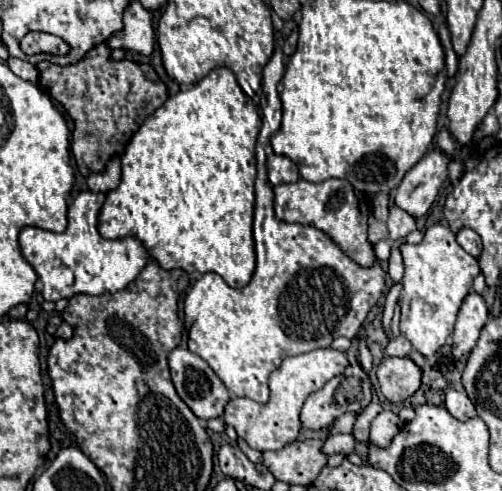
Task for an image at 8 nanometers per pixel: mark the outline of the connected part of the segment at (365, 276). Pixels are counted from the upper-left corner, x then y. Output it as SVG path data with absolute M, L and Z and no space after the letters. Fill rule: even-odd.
M277 43L271 61L263 69L263 95L261 95L261 111L263 111L263 129L259 137L259 171L255 181L255 219L253 219L253 237L255 237L255 253L257 267L251 281L243 289L231 289L217 273L205 273L195 285L187 291L183 311L185 311L185 327L189 333L189 349L197 353L209 367L217 373L217 377L225 383L225 387L233 395L251 397L259 403L265 403L269 397L267 379L273 369L281 365L281 361L289 355L301 355L319 347L329 347L335 337L353 339L367 317L371 305L381 299L385 289L385 273L375 263L373 269L361 269L355 261L351 261L323 231L313 225L286 223L277 221L273 213L273 191L267 183L265 161L263 161L263 143L279 129L281 121L281 101L277 93L277 83L285 73L283 65L283 49Z

